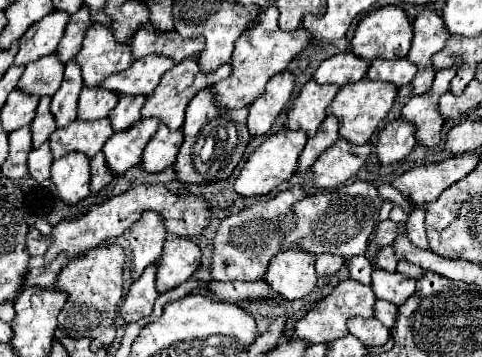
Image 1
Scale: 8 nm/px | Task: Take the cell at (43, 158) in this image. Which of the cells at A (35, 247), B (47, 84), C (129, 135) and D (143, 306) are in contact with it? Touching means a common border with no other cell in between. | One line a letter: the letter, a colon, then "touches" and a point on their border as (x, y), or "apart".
A: apart
B: apart
C: apart
D: apart

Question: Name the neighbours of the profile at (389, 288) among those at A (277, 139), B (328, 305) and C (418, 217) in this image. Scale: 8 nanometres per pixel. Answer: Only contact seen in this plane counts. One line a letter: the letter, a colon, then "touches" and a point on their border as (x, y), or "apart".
A: apart
B: touches (374, 292)
C: apart

